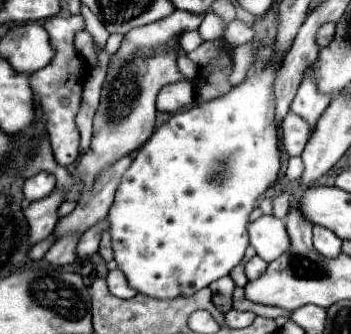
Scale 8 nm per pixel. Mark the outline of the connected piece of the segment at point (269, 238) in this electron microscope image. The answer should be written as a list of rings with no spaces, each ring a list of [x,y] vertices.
[[[261,216],[259,220],[251,222],[249,238],[251,238],[251,246],[265,262],[275,260],[285,250],[289,250],[289,236],[285,230],[285,222],[275,216]]]

